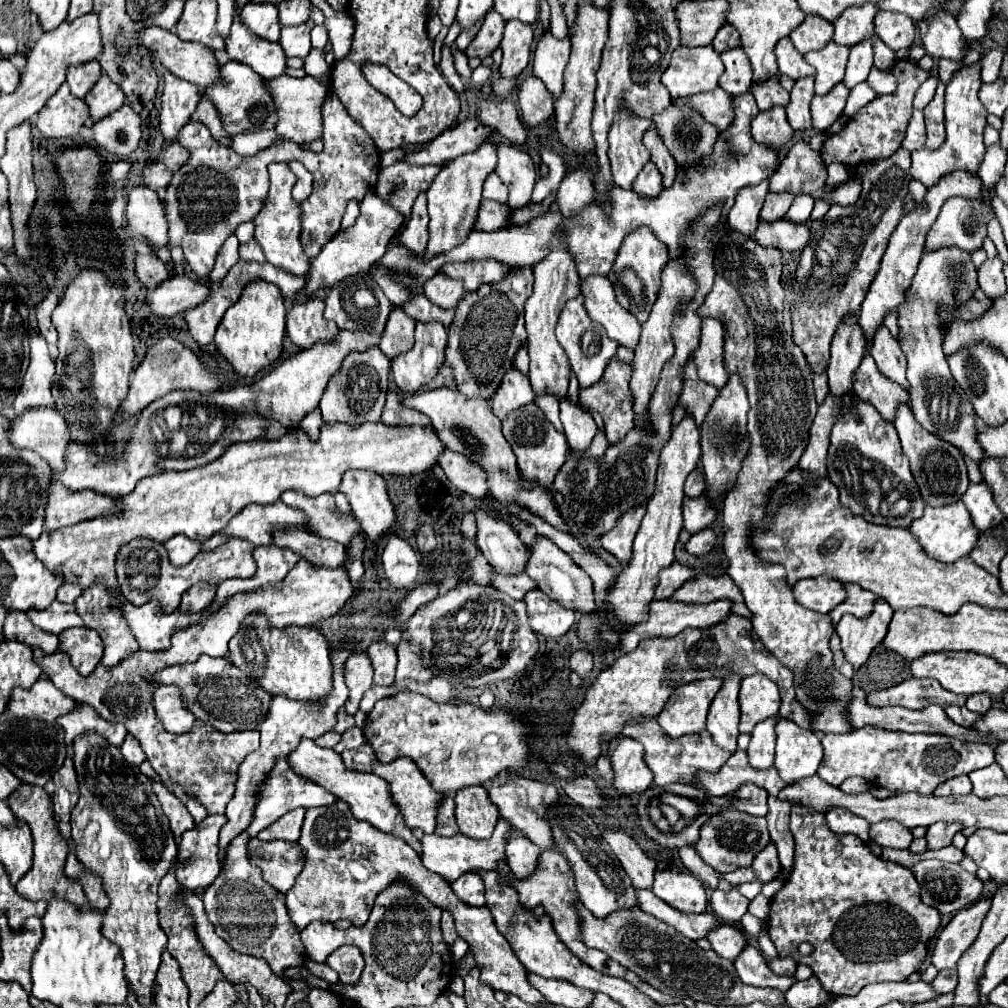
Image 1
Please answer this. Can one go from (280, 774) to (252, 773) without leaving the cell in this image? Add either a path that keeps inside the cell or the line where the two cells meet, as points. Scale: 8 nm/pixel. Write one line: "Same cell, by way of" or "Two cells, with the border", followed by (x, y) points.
Two cells, with the border (246, 832), (253, 818), (255, 797), (262, 780), (265, 779), (266, 772), (269, 772), (274, 767), (280, 756), (286, 756)

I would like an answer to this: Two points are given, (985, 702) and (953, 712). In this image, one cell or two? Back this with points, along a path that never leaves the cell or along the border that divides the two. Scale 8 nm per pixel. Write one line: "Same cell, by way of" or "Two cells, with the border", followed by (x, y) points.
Two cells, with the border (965, 706), (967, 706), (967, 709), (969, 709), (969, 711), (974, 711), (975, 713), (981, 714), (982, 716)

